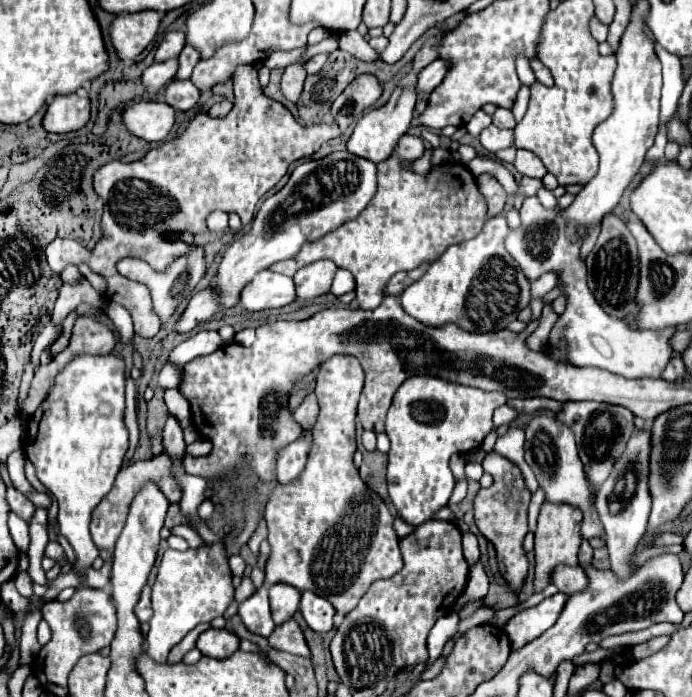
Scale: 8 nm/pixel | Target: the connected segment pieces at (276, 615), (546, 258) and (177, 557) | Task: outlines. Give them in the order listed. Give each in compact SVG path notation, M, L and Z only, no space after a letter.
M275 584L269 588L269 600L271 600L271 614L275 626L281 626L283 622L291 620L295 610L299 608L301 594L293 586Z
M537 196L525 198L519 212L521 226L517 230L511 230L505 238L507 252L519 262L529 282L537 280L545 272L555 272L559 276L557 286L561 286L561 294L567 296L567 308L551 328L549 346L553 348L559 346L559 342L565 342L567 362L575 366L595 366L625 378L659 378L663 366L667 366L667 358L671 358L673 352L669 338L675 328L665 328L659 332L635 332L629 330L623 322L607 316L587 288L587 268L585 260L579 254L581 242L571 242L567 238L565 220L561 214L555 208L543 208Z
M205 544L199 550L189 548L187 552L167 550L159 564L159 574L151 592L153 618L149 620L149 634L145 642L147 654L155 662L165 662L169 650L181 642L181 638L201 622L211 622L223 616L233 600L231 570L225 556L223 544Z

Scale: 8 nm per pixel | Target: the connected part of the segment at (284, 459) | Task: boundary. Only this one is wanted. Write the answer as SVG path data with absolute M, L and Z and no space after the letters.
M303 432L299 440L291 442L289 446L277 452L277 482L279 484L291 482L303 472L303 466L307 464L305 460L307 460L309 446L311 446L311 434Z

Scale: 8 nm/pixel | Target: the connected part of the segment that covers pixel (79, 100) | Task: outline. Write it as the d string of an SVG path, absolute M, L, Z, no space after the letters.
M85 94L55 96L43 116L43 128L55 134L75 132L89 122L89 116L91 116L91 106Z

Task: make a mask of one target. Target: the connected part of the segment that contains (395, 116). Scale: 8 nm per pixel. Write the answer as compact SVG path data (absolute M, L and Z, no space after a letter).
M437 32L435 36L431 36L429 40L425 40L425 44L421 46L421 50L415 54L411 72L397 84L397 88L393 90L389 102L387 102L385 106L377 108L377 110L367 112L367 114L355 124L355 130L353 130L353 134L351 134L349 142L347 142L347 150L349 150L351 154L361 156L361 158L367 158L367 160L379 164L379 162L387 160L387 158L395 152L395 148L397 148L401 136L405 136L405 134L409 132L409 126L411 126L413 108L415 108L415 102L417 102L417 92L415 92L417 76L419 76L419 72L421 72L427 64L431 64L433 60L439 58L437 46L439 46L439 42L443 40L443 36L445 36L445 32Z

